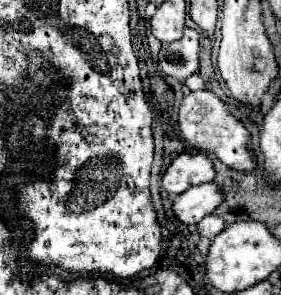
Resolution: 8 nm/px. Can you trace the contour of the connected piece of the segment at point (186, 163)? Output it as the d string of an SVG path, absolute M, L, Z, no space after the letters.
M182 152L172 160L162 176L162 188L170 198L186 192L192 186L210 182L214 178L212 160L202 152Z

